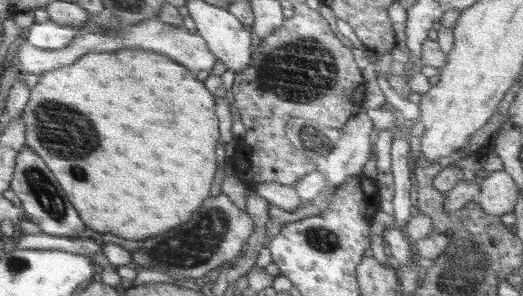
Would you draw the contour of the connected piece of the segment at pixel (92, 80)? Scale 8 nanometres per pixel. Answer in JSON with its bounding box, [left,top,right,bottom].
[23,48,218,241]

